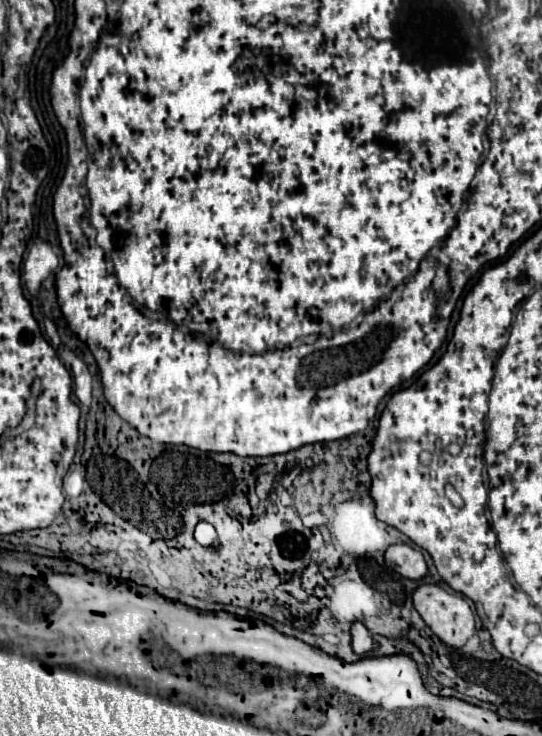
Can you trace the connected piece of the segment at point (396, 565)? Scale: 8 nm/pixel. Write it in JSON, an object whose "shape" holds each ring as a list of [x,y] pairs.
{"shape":[[[398,543],[386,549],[386,565],[398,571],[402,577],[408,577],[414,581],[422,579],[428,573],[422,551],[412,549],[410,545],[404,545],[404,543]]]}

